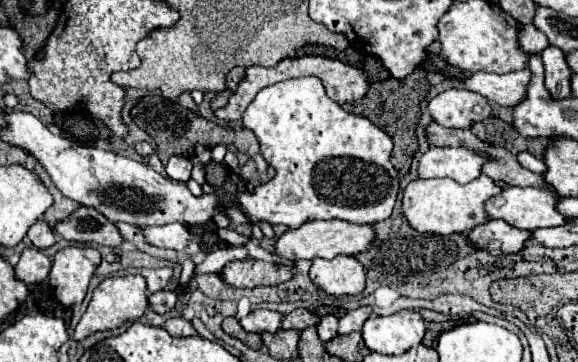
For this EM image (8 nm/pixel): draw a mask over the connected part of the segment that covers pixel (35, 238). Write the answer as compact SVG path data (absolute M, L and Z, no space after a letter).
M43 218L37 220L37 222L29 228L27 236L29 236L29 240L33 242L33 246L35 246L35 248L41 248L41 250L45 250L45 248L49 248L49 246L55 244L55 240L53 240L53 228L51 228Z

